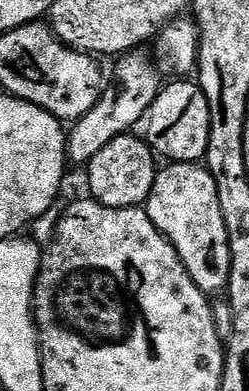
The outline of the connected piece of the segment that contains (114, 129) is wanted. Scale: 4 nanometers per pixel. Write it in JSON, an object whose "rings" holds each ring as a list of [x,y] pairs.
{"rings":[[[124,55],[117,60],[120,61],[116,65],[117,85],[113,89],[111,86],[101,96],[100,102],[67,130],[66,157],[71,164],[73,161],[80,167],[87,166],[88,162],[94,159],[94,155],[98,155],[98,151],[102,151],[102,147],[106,147],[106,143],[135,130],[132,128],[139,121],[141,124],[147,118],[152,104],[160,94],[162,77],[149,60],[146,62],[136,56],[140,55]]]}

